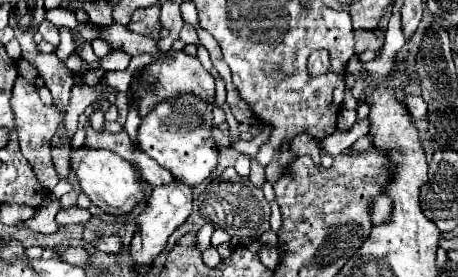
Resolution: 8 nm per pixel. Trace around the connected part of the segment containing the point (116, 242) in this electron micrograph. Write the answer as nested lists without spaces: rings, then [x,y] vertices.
[[[118,234],[106,236],[106,238],[96,238],[96,240],[92,240],[92,244],[102,252],[120,252],[122,250],[122,238]]]

